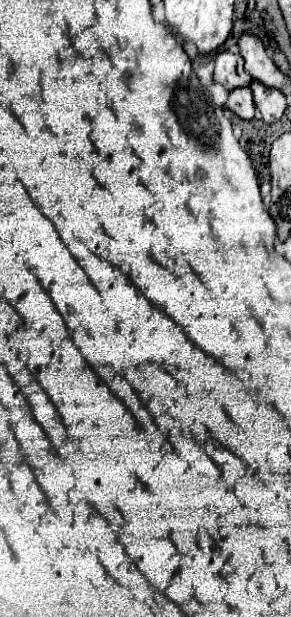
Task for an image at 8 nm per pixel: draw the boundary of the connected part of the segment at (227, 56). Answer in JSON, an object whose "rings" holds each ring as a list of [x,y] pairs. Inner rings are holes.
{"rings":[[[230,50],[220,52],[214,60],[214,82],[222,84],[226,90],[250,86],[252,76],[244,70],[244,58],[240,54],[234,54]],[[244,80],[244,82],[238,82]]]}

